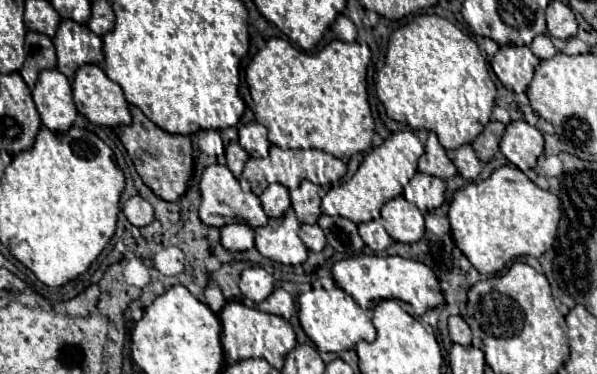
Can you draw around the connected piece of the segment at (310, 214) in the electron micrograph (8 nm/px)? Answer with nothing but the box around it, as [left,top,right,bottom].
[290,182,320,224]

